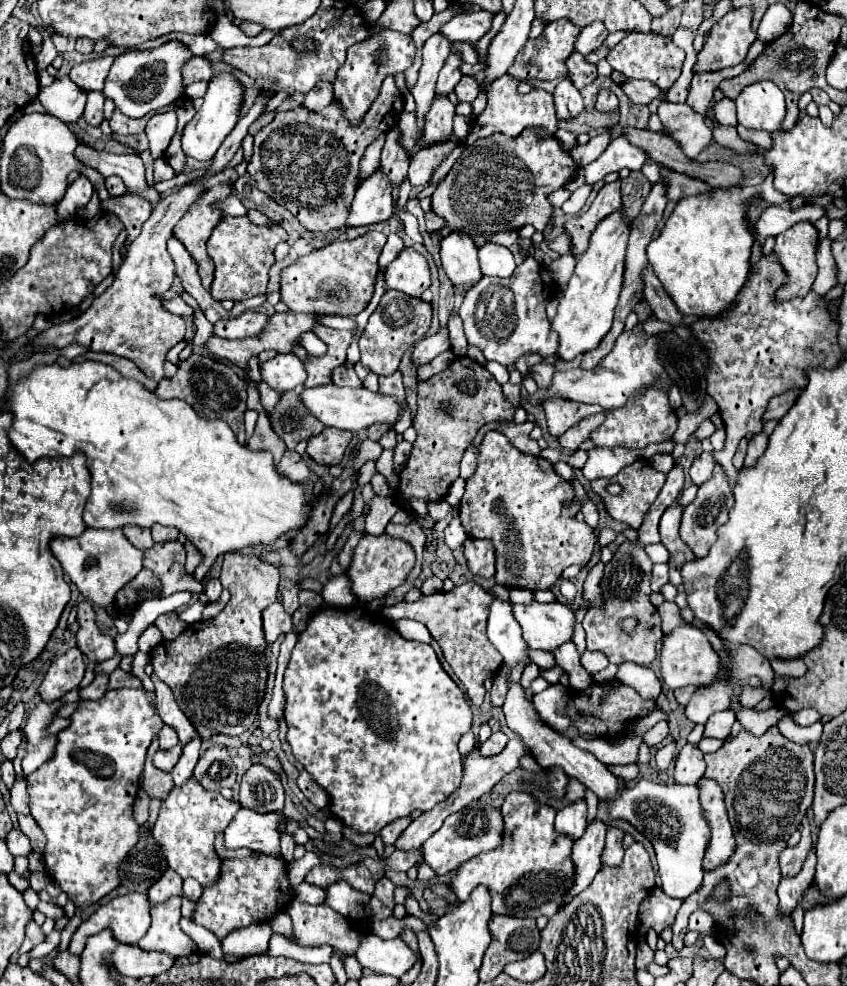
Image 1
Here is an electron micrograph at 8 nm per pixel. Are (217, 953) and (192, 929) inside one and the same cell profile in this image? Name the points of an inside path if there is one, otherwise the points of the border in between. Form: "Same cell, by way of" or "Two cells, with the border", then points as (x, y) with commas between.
Same cell, by way of (209, 942)

